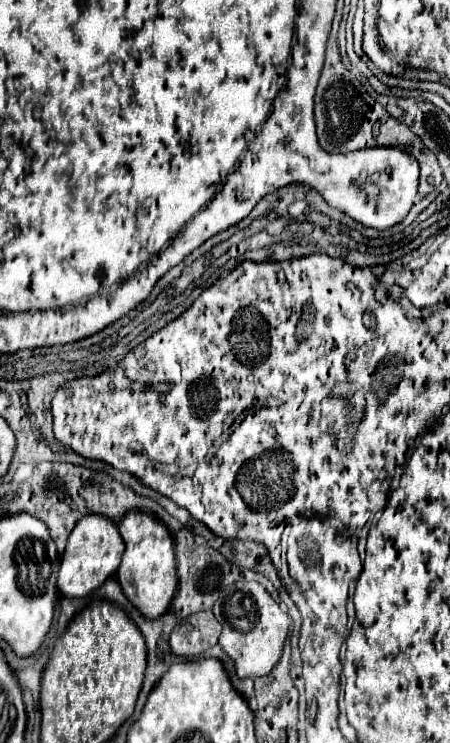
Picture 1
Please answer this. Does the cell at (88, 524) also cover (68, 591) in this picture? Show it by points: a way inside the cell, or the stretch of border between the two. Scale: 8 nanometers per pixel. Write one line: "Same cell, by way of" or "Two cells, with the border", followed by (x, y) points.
Same cell, by way of (89, 543), (64, 585)

